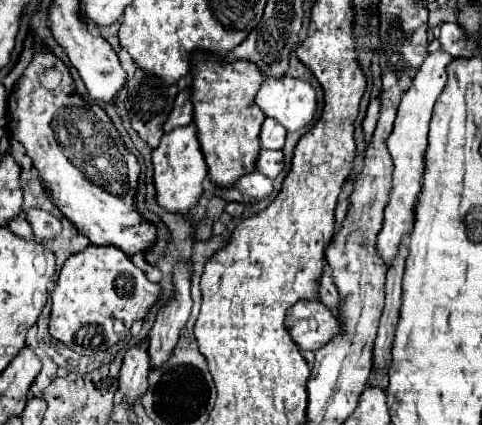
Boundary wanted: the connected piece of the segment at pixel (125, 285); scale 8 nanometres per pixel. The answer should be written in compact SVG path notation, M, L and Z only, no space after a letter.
M88 245L84 251L70 255L60 269L52 289L50 335L76 353L104 353L110 345L120 341L120 335L124 335L136 319L142 319L142 315L156 303L158 293L158 283L148 281L124 251L114 245Z

